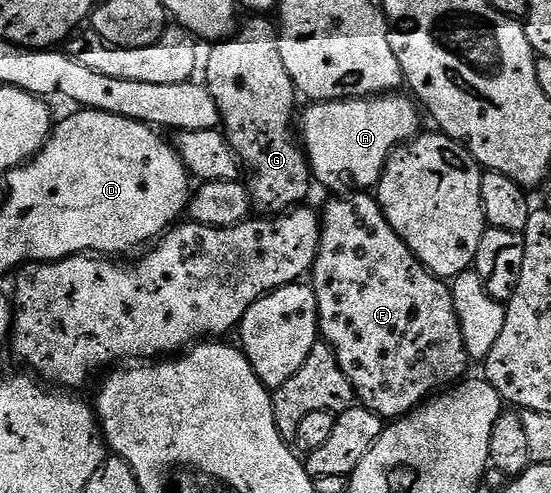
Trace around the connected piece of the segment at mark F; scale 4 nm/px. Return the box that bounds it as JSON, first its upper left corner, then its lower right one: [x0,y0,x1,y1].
[311,191,471,419]

